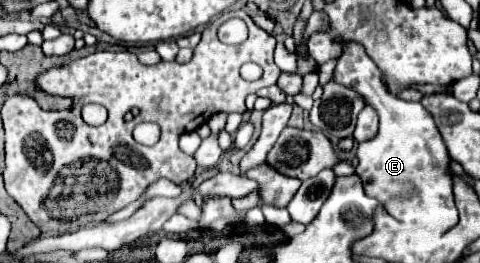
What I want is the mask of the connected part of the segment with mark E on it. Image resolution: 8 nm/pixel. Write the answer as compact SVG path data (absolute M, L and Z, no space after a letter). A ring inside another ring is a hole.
M344 45L344 53L334 69L334 81L360 93L380 117L378 135L372 141L360 143L356 151L356 173L362 177L366 193L376 197L398 221L422 223L440 233L448 231L458 221L458 209L448 175L448 151L430 113L420 103L408 103L388 93L380 81L378 67L364 53L362 45ZM414 183L420 183L424 191L414 191Z

